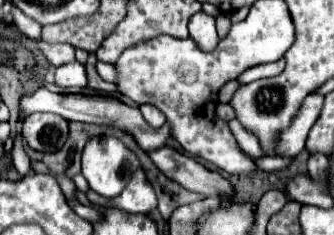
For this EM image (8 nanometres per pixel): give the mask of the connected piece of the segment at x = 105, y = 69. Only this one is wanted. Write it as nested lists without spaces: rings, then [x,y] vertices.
[[[97,62],[97,64],[95,64],[95,70],[97,70],[97,74],[99,74],[103,80],[107,80],[107,82],[115,82],[115,80],[117,80],[117,70],[115,70],[113,64]]]

